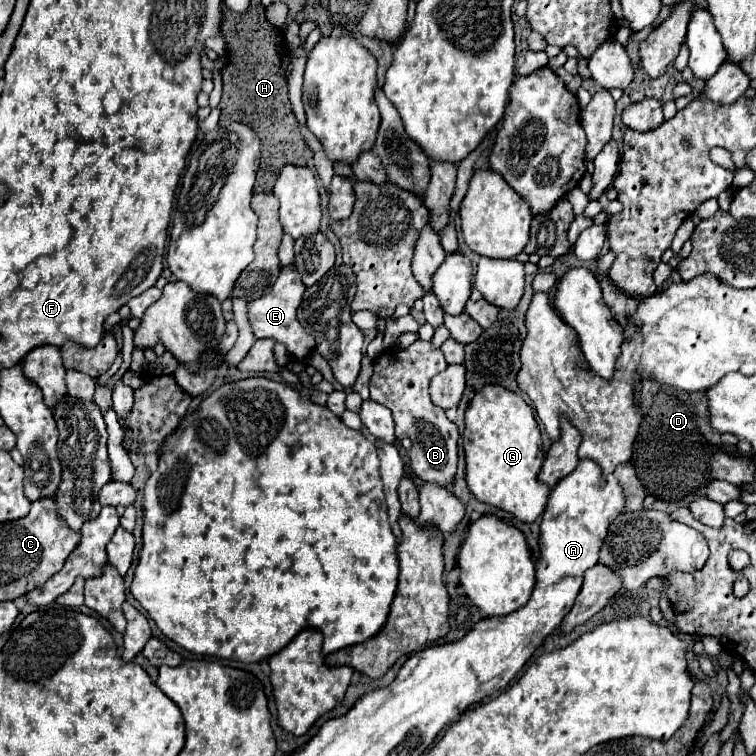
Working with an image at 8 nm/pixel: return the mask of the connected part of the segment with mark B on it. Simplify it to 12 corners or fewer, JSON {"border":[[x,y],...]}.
{"border":[[431,342],[375,360],[371,400],[411,438],[411,468],[449,486],[457,426],[429,398],[447,368]]}

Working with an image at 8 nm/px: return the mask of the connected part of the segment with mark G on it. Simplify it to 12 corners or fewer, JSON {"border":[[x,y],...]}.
{"border":[[485,386],[465,412],[469,490],[531,524],[541,432],[531,406]]}

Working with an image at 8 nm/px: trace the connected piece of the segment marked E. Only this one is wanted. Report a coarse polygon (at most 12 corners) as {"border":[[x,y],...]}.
{"border":[[293,266],[247,304],[255,338],[285,344],[295,360],[315,348],[297,320],[305,284]]}

